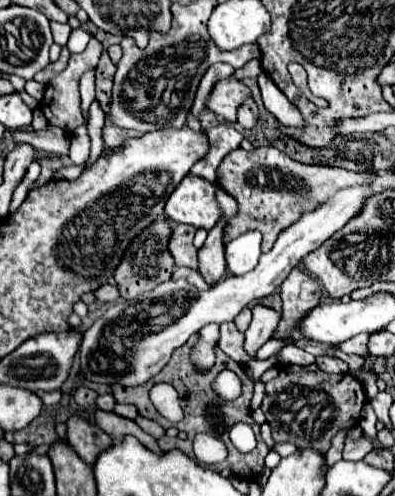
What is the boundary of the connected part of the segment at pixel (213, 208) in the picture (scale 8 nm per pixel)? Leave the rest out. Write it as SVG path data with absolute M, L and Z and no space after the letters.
M186 175L168 197L166 213L176 223L210 231L214 223L222 219L222 209L216 201L216 187L200 177Z

